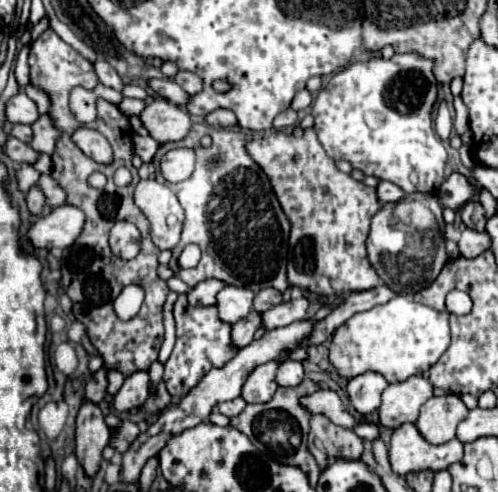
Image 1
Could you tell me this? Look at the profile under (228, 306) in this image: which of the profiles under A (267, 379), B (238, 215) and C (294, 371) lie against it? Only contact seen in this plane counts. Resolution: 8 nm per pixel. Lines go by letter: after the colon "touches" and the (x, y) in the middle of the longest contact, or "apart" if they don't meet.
A: apart
B: touches (241, 287)
C: apart

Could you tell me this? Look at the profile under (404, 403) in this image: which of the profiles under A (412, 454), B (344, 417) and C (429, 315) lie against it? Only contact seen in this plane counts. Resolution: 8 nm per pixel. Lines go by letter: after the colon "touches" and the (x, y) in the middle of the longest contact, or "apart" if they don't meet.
A: touches (404, 424)
B: apart
C: touches (406, 379)

